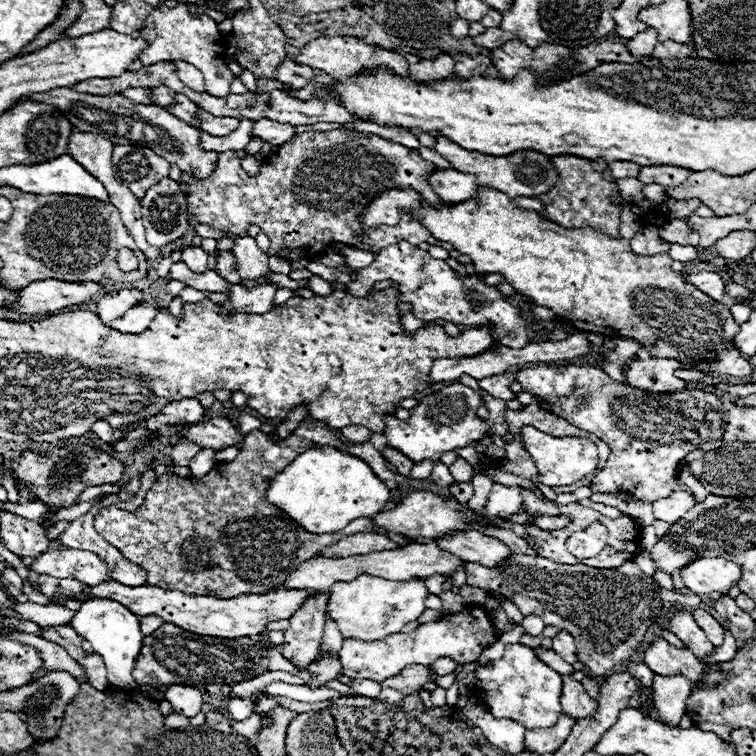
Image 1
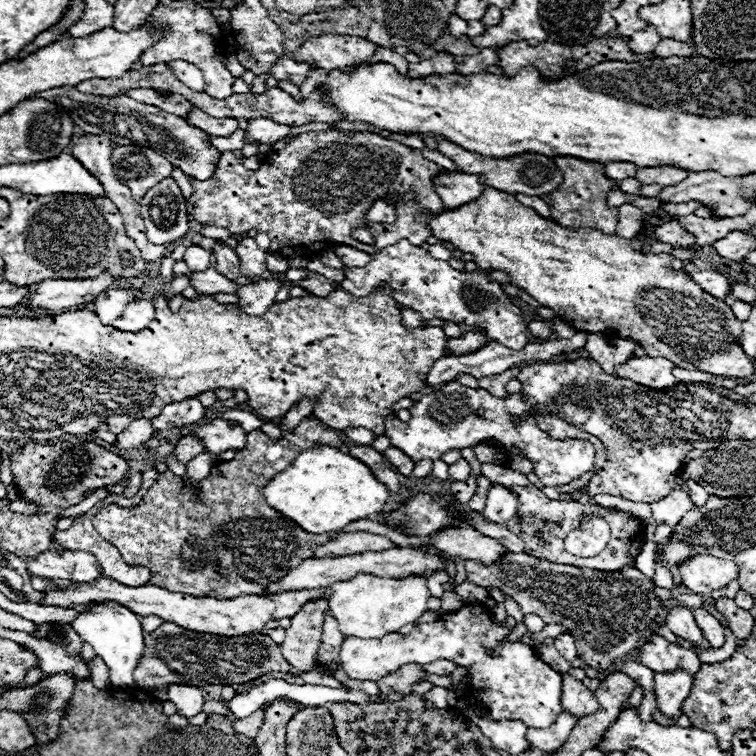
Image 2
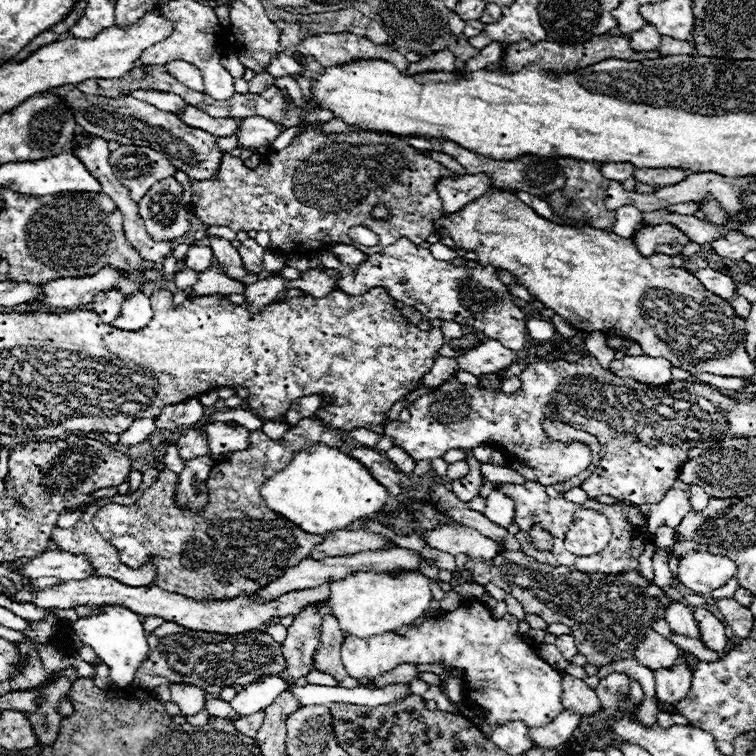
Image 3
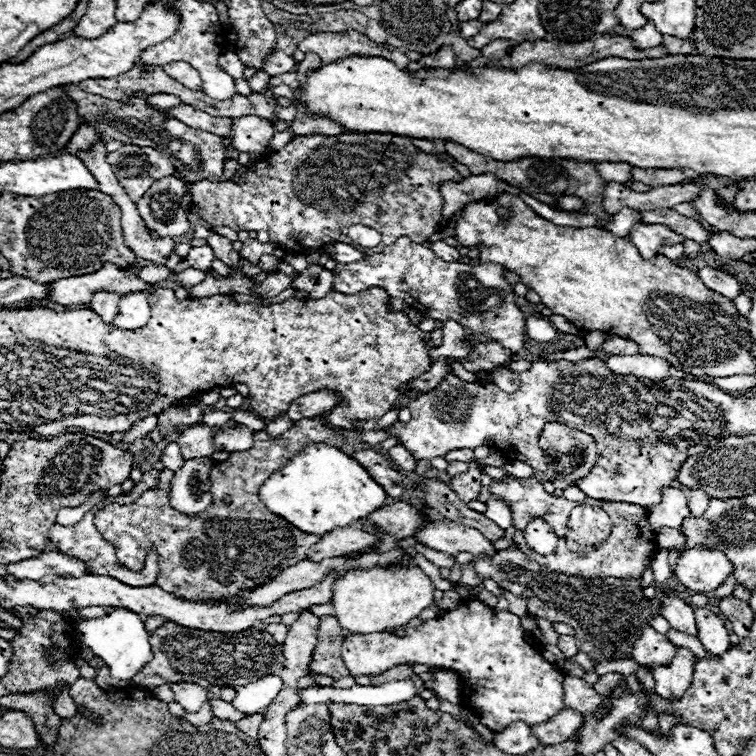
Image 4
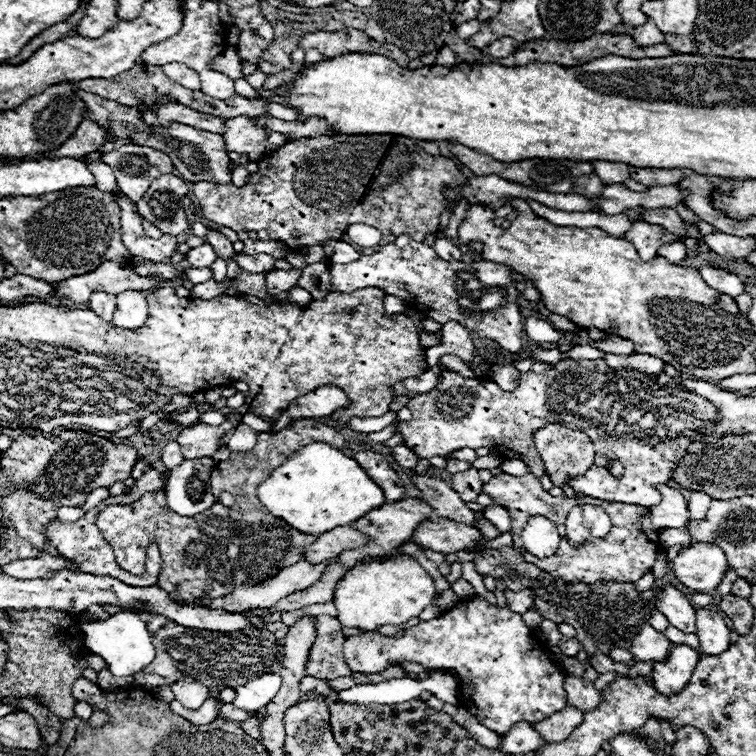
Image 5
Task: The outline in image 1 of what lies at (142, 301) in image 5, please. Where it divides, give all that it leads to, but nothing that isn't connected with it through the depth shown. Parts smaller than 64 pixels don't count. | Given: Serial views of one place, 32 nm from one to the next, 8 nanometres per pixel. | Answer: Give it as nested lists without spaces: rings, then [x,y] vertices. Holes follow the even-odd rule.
[[[142,302],[142,304],[136,304],[134,308],[126,310],[118,320],[112,320],[110,326],[118,332],[138,334],[150,326],[154,316],[156,316],[156,308],[150,302]]]

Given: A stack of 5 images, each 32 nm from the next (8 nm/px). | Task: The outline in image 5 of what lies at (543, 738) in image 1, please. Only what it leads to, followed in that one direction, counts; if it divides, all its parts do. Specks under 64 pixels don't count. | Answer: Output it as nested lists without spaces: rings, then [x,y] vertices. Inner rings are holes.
[[[566,706],[562,712],[556,712],[550,718],[534,724],[534,728],[542,736],[546,736],[546,742],[548,744],[554,744],[554,742],[566,740],[566,736],[570,736],[570,732],[580,722],[582,722],[582,712],[578,712],[578,708],[568,708]]]

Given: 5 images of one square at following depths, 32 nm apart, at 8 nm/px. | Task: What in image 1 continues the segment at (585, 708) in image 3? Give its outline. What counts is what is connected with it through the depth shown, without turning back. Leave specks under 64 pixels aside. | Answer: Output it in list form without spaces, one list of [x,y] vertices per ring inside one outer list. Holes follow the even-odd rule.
[[[564,676],[560,702],[562,702],[562,712],[576,720],[592,716],[598,710],[598,702],[590,698],[584,686],[578,680],[574,680],[572,676]]]

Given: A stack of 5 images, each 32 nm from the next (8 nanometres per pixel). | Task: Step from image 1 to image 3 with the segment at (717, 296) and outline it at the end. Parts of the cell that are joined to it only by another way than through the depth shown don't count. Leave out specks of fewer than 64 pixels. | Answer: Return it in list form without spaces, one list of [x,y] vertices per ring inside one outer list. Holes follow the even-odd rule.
[[[702,268],[702,270],[696,272],[696,276],[704,284],[706,290],[710,290],[710,292],[726,298],[726,300],[736,296],[736,282],[730,276],[722,274],[722,272],[716,272],[712,268]]]

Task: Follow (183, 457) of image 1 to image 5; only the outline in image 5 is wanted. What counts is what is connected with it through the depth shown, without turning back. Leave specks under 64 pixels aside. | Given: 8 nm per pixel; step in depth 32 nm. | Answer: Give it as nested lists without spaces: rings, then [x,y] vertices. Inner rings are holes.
[[[238,412],[228,414],[226,420],[220,426],[210,426],[210,424],[192,424],[184,428],[178,436],[178,444],[182,450],[184,458],[202,458],[202,456],[214,456],[214,452],[220,448],[220,438],[228,434],[230,430],[238,428],[242,424],[242,418]]]

